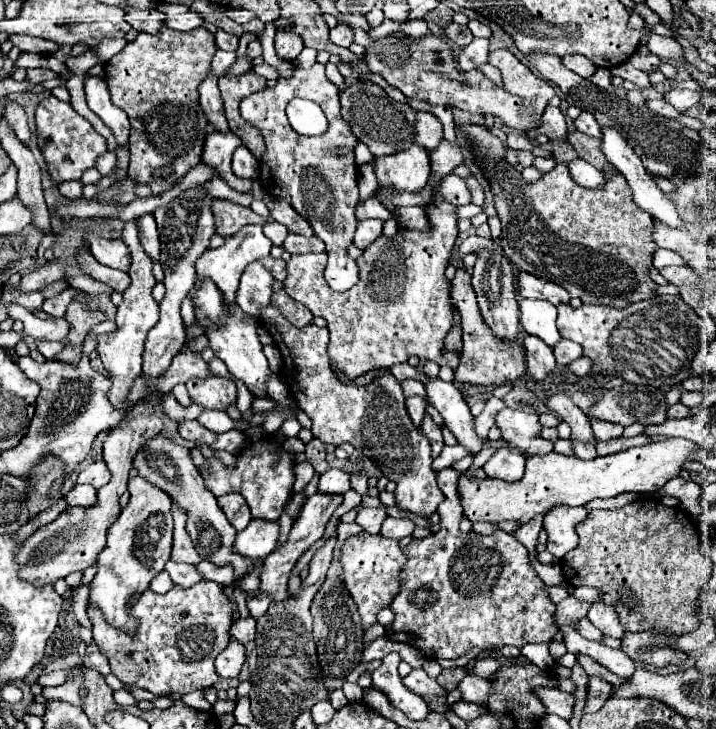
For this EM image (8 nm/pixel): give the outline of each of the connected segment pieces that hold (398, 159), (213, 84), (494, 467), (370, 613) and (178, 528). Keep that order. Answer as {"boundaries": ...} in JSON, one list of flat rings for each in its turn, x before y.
{"boundaries":[[[411,146,397,154,375,158,375,176,381,188,421,192,431,176,429,152,421,146]],[[207,74,207,78,203,80,203,84,199,86,199,94,201,94,201,106,203,112,207,116,207,120,219,130,219,132,229,132,227,120,225,120,225,112,223,112,223,102,221,102,221,94,217,88,217,76,215,74]],[[499,448,491,460,483,466,489,478,499,478,505,482,517,482,525,474,525,456,515,454,507,448]],[[361,532,357,536,351,536,343,542,339,550,339,564,341,564,341,582,351,594,353,602,357,604,357,610,361,614,363,630,369,630,373,624,377,624,377,612,381,608,387,608,395,594,401,590,399,582,399,570,405,566,407,556,399,548,397,540,383,538,383,534,367,534]],[[173,500,173,520,175,520,175,530,173,530,173,550,171,550,171,560,175,562,187,562,187,564,195,564,201,560,201,556,197,554,189,534,185,532,185,524,187,524,187,514,185,510]]]}

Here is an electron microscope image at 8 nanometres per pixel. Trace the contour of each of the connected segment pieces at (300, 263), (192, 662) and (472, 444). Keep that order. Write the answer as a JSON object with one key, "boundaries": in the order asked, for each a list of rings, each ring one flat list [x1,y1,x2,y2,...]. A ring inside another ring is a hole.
{"boundaries":[[[439,184,435,186,431,202,425,206,427,220,429,220,429,230,425,232,411,232,411,230,399,230,393,238,389,236,379,236,359,258,359,282,347,292,335,292,327,286,323,278,323,270,327,264,327,254,293,254,291,260,287,262,287,282,285,290,287,294,305,304,313,316,321,316,327,320,327,328,331,332,331,342,329,342,329,360,331,366,341,372,345,378,355,380,371,370,381,370,381,368,391,368,393,364,407,362,409,356,419,356,421,360,433,360,439,366,449,366,455,370,459,364,459,354,451,352,445,348,445,336,455,324,455,310,453,302,449,296,449,280,445,278,445,268,449,264,451,250,455,246,455,240,459,236,457,230,457,206,451,202,443,202,437,192]],[[203,580,189,588,173,586,167,594,145,590,131,606,131,614,139,620,139,626,135,632,129,634,123,630,115,630,115,626,111,626,103,618,103,612,95,604,87,606,87,616,93,622,93,640,99,646,99,650,103,650,103,654,109,658,111,672,123,684,147,688,157,696,171,696,171,694,187,694,199,688,209,688,219,680,213,662,221,654,221,650,227,648,231,640,229,626,233,624,233,602,223,594,223,588,219,584]],[[429,378,425,382,425,390,427,390,429,404,439,410,439,414,445,420,445,426,455,434,457,442,469,448,471,454,477,454,483,442,473,430,473,416,457,386,441,378]]]}

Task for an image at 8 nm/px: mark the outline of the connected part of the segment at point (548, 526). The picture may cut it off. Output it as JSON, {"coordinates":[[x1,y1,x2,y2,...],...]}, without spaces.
{"coordinates":[[555,506,555,510,549,510,545,514,545,530,549,534,549,540,546,543,546,550,556,558,563,556,571,551,579,538,575,534,577,522,587,518,585,508,571,508,571,506]]}

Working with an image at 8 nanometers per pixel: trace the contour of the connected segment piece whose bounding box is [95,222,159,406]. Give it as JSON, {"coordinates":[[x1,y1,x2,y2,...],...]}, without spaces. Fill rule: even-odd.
{"coordinates":[[127,222,125,224,123,242,129,246,131,258,133,258,131,270,129,270,131,286,125,290,125,294,123,294,125,300,117,308,117,318,115,318,117,330,109,332,109,334,97,334,95,336,97,352,99,352,101,360,103,360,103,366,105,366,107,374,113,380,113,388,109,390,109,400,111,400,113,406,121,406,127,400,127,392,133,386,133,380,141,374,141,362,143,362,141,356,143,356,145,338,147,338,149,328,153,328,155,322,159,320,159,304,151,296,151,288,157,284,155,276,151,272,153,260,145,254,143,246,139,244,139,232,137,232,135,222]]}

